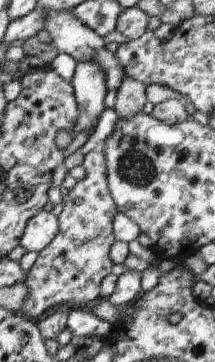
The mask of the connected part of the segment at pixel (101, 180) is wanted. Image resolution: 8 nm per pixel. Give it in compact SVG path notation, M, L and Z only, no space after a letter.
M101 148L90 151L85 155L83 165L86 168L86 178L77 181L65 196L64 202L62 202L63 210L58 215L58 234L46 248L38 253L34 265L28 271L28 276L23 282L28 287L28 296L20 311L32 321L38 320L44 312L48 312L56 306L62 306L62 304L68 305L70 310L86 308L88 302L98 299L102 278L112 272L113 263L108 254L114 244L113 220L119 209L111 194L111 189L107 185L106 154Z

